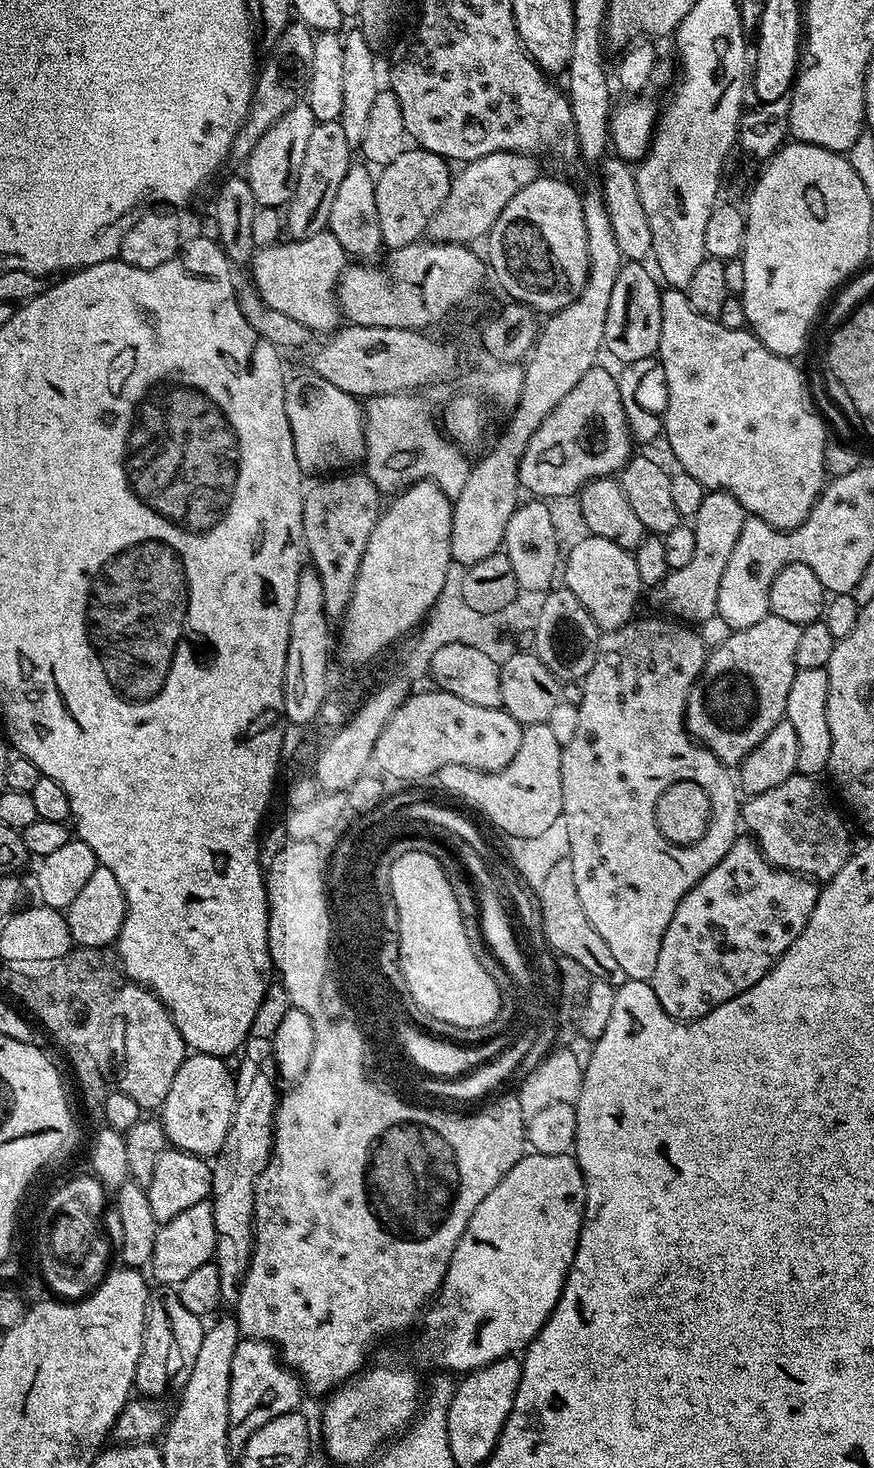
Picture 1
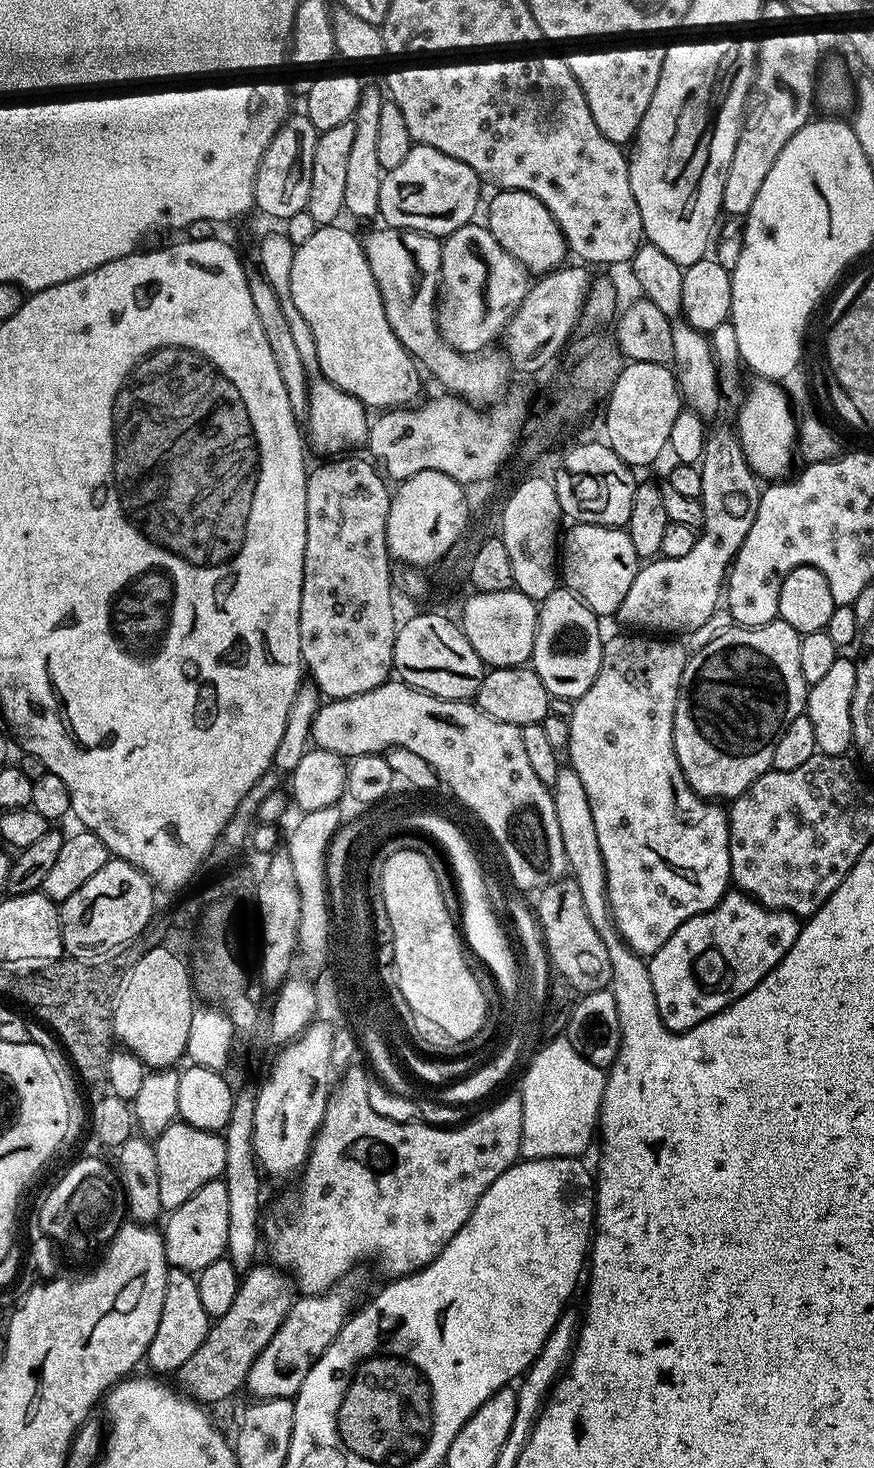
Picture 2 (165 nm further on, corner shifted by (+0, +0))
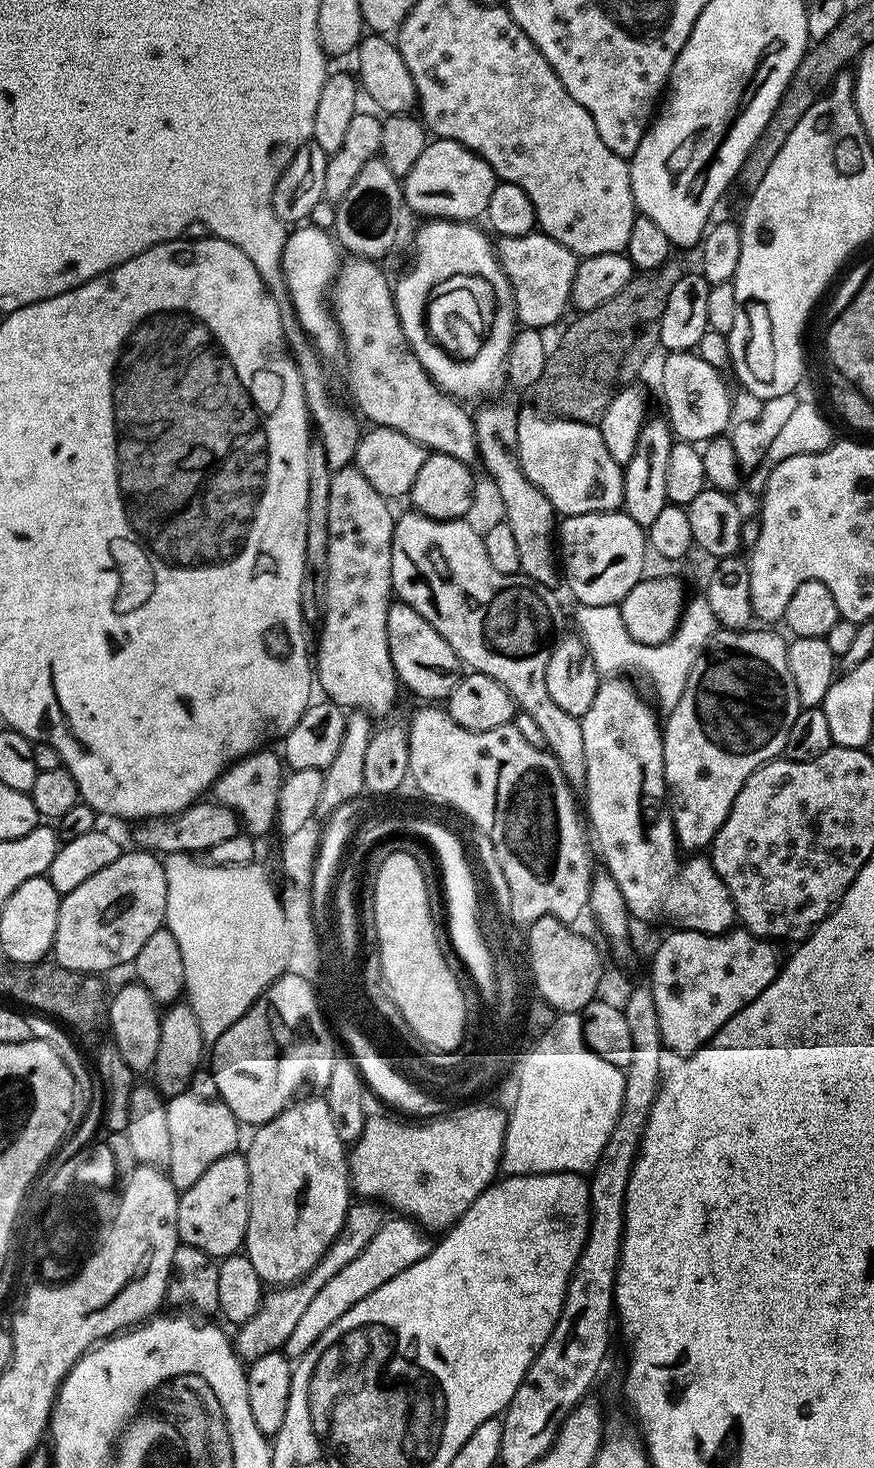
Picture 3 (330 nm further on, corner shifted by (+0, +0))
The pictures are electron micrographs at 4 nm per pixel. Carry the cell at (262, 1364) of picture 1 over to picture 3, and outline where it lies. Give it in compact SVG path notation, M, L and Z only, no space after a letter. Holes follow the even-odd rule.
M411 1218L395 1219L385 1219L380 1225L378 1234L370 1238L370 1246L366 1246L366 1250L362 1250L362 1254L358 1254L354 1262L342 1266L342 1270L338 1270L338 1274L334 1274L334 1278L330 1278L330 1282L326 1282L326 1286L322 1286L318 1294L314 1294L310 1306L302 1313L302 1318L294 1326L290 1338L286 1338L282 1349L285 1356L289 1358L305 1356L310 1346L314 1346L314 1342L318 1342L318 1338L322 1338L322 1334L330 1330L330 1326L334 1326L334 1322L338 1322L338 1318L342 1318L346 1310L362 1302L362 1298L374 1294L378 1286L390 1282L390 1278L402 1274L402 1270L414 1266L414 1262L426 1258L426 1254L431 1252L434 1240L433 1237L428 1237L431 1235L425 1229Z

